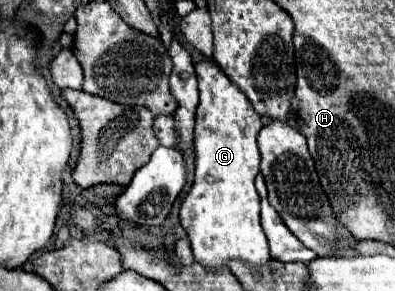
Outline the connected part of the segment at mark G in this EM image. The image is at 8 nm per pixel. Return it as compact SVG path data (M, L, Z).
M202 60L196 64L200 104L196 110L194 126L194 150L196 150L196 172L194 184L186 194L180 208L180 222L192 242L192 252L198 264L206 270L228 268L232 260L246 264L248 268L260 268L268 264L268 240L260 226L260 196L254 188L254 178L260 172L260 150L258 150L258 132L262 130L260 114L252 108L244 92L228 80L228 76L212 62Z

